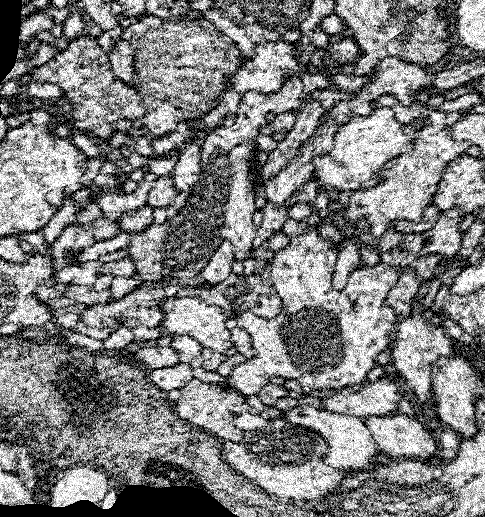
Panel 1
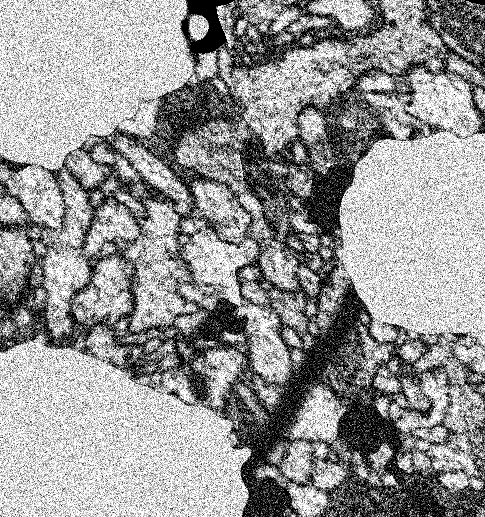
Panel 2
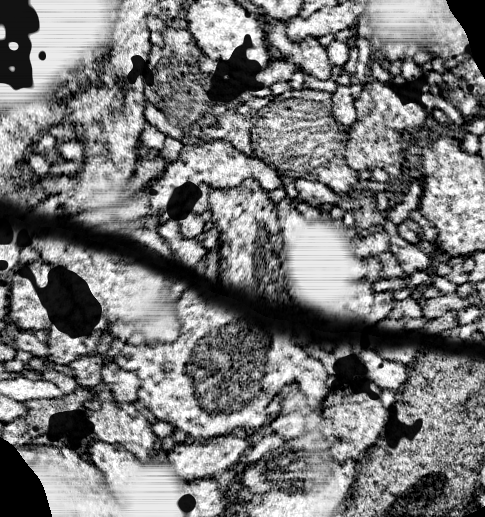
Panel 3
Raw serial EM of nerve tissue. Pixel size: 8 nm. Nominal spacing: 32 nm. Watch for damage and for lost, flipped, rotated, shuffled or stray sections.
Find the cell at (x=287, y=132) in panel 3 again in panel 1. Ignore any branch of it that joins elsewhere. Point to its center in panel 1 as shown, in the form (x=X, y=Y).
(x=178, y=70)

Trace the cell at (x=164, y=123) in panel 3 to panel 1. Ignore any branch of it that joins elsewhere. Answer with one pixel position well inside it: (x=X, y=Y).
(x=322, y=4)

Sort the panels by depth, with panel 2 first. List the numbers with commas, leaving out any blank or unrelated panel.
2, 1, 3

